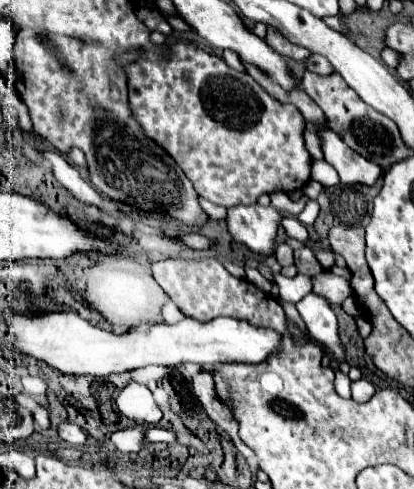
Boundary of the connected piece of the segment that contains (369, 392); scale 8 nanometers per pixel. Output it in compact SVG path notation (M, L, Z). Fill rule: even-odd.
M366 379L351 382L351 397L358 403L367 402L375 393L375 387Z

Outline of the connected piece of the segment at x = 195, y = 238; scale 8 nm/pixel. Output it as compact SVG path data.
M185 235L185 237L181 237L181 243L185 243L187 247L191 247L191 249L209 249L211 245L213 245L213 241L209 241L207 237L203 237L203 235Z

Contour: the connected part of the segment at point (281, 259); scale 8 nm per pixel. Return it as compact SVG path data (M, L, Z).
M281 243L281 245L277 247L277 251L275 251L275 259L277 259L277 263L279 263L281 267L293 265L293 249L291 249L289 245Z

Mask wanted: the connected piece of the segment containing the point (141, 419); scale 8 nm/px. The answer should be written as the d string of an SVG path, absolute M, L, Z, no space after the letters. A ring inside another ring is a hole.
M131 381L117 397L117 407L119 411L129 417L135 419L137 423L159 423L161 421L161 409L155 403L153 393L149 391L147 385Z

